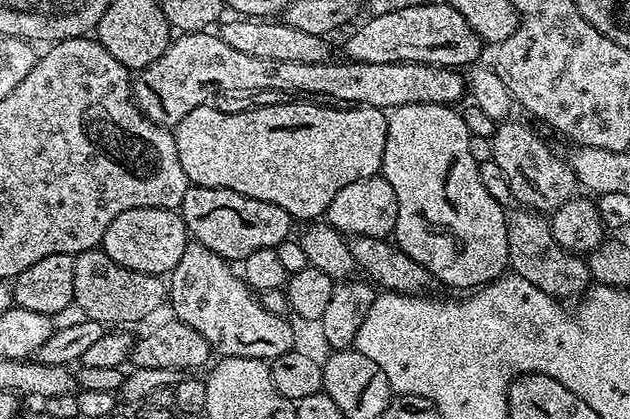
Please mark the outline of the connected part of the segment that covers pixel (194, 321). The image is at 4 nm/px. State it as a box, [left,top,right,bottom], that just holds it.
[167,243,294,362]

